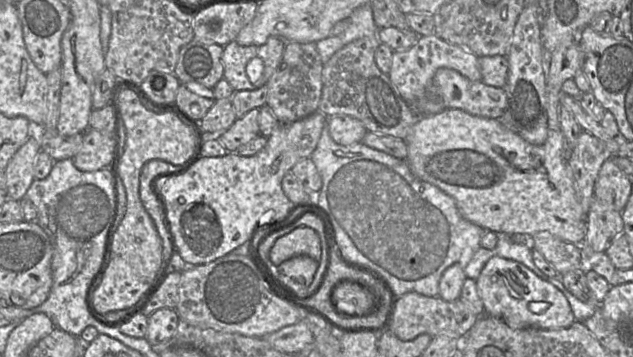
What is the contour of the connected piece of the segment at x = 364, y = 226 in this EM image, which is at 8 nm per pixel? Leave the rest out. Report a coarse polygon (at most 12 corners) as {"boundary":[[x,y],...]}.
{"boundary":[[330,136],[310,158],[342,257],[438,296],[490,231],[406,160]]}

